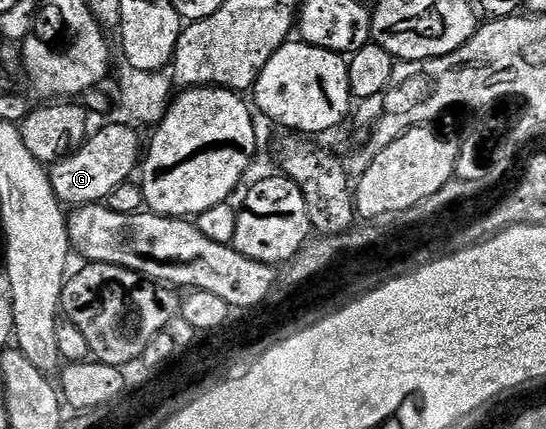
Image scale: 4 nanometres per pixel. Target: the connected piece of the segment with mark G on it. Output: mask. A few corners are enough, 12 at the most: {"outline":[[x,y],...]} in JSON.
{"outline":[[133,124],[106,125],[49,166],[66,207],[105,202],[144,157]]}

